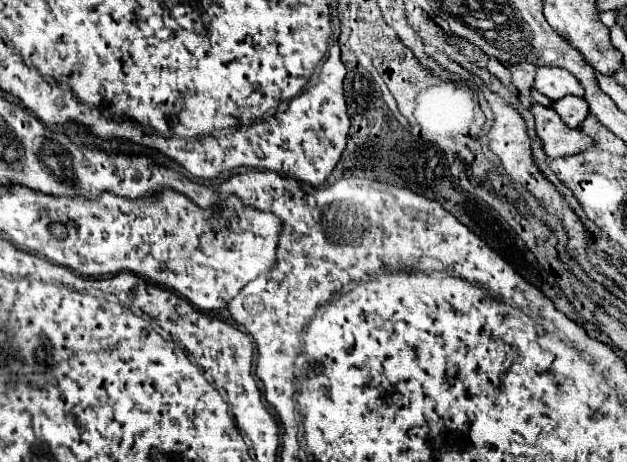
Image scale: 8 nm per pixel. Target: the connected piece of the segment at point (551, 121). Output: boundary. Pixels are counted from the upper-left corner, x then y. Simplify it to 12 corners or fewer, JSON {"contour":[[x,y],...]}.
{"contour":[[532,104],[536,134],[548,158],[570,156],[590,138],[568,128],[546,106]]}

